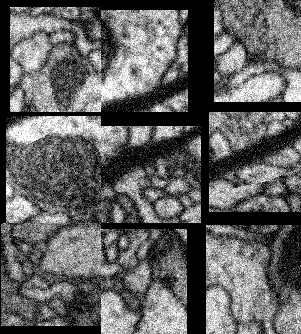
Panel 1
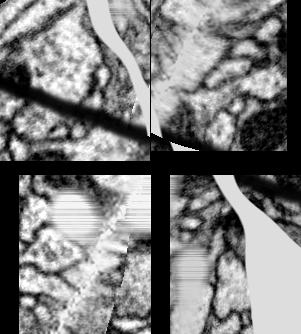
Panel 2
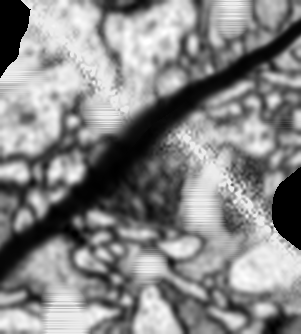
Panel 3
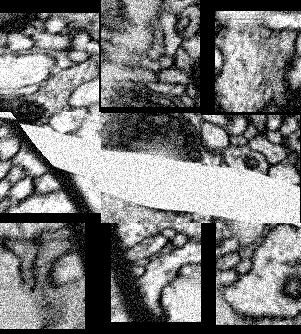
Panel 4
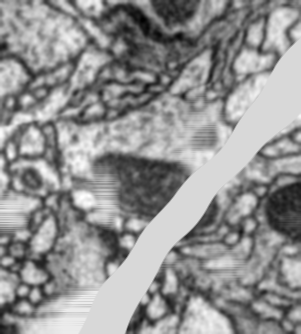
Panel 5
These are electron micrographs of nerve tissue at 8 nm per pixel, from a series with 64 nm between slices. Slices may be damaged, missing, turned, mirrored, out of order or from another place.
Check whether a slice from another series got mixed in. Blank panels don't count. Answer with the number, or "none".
none

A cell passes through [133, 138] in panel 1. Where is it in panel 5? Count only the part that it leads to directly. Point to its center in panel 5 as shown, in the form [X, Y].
[51, 79]

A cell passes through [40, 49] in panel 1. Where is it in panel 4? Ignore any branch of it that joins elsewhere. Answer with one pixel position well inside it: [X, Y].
[64, 120]

